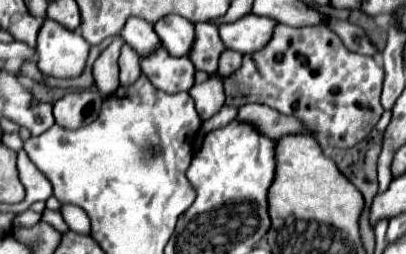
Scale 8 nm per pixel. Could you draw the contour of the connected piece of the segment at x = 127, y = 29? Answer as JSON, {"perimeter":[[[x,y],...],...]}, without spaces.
{"perimeter":[[[129,19],[121,31],[121,37],[139,53],[141,59],[151,55],[151,51],[155,51],[157,47],[161,47],[161,39],[155,35],[153,25],[143,19]]]}

